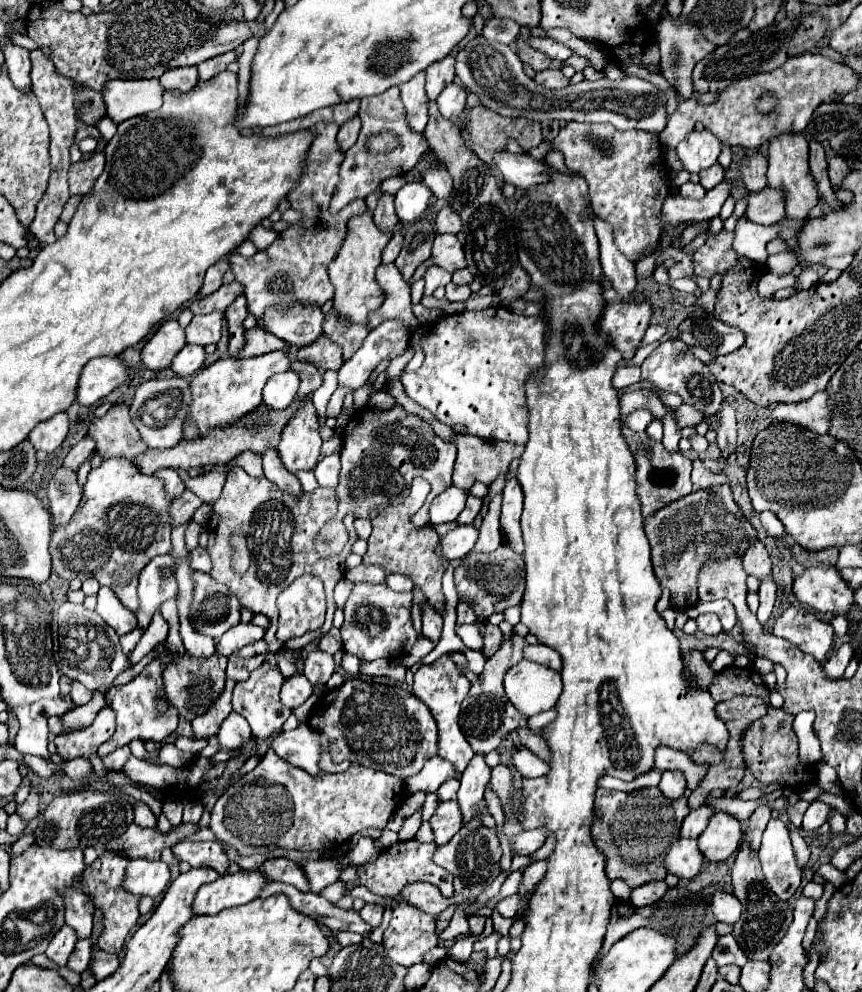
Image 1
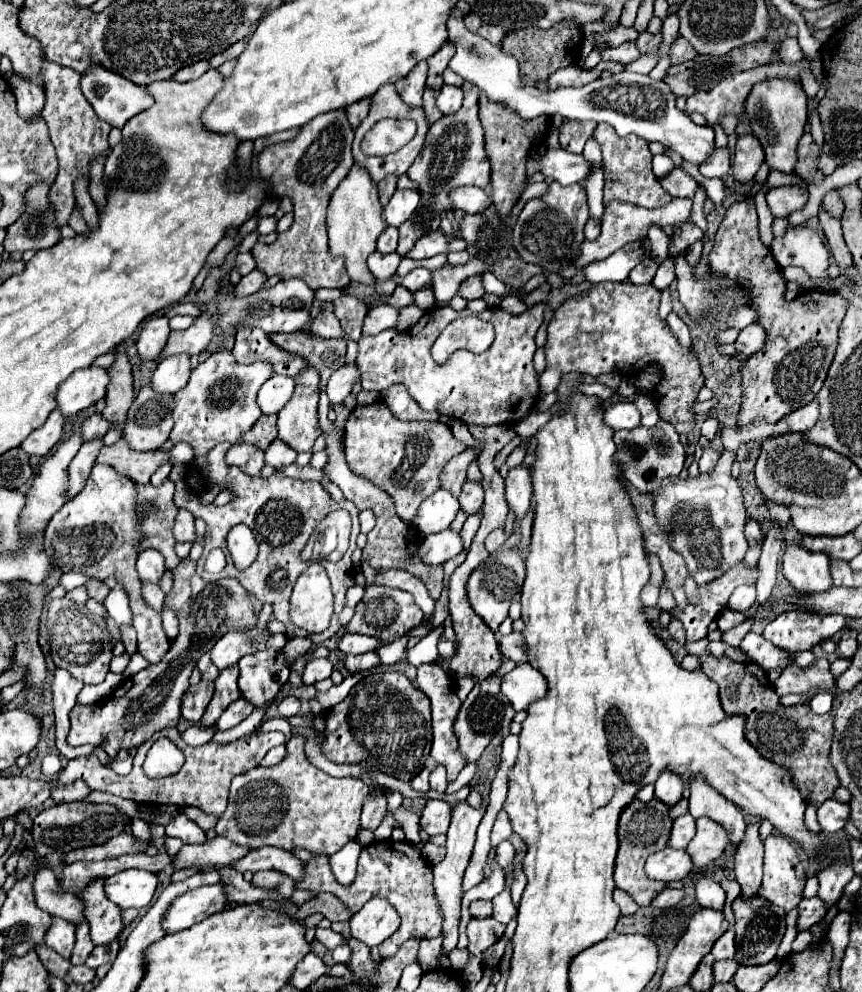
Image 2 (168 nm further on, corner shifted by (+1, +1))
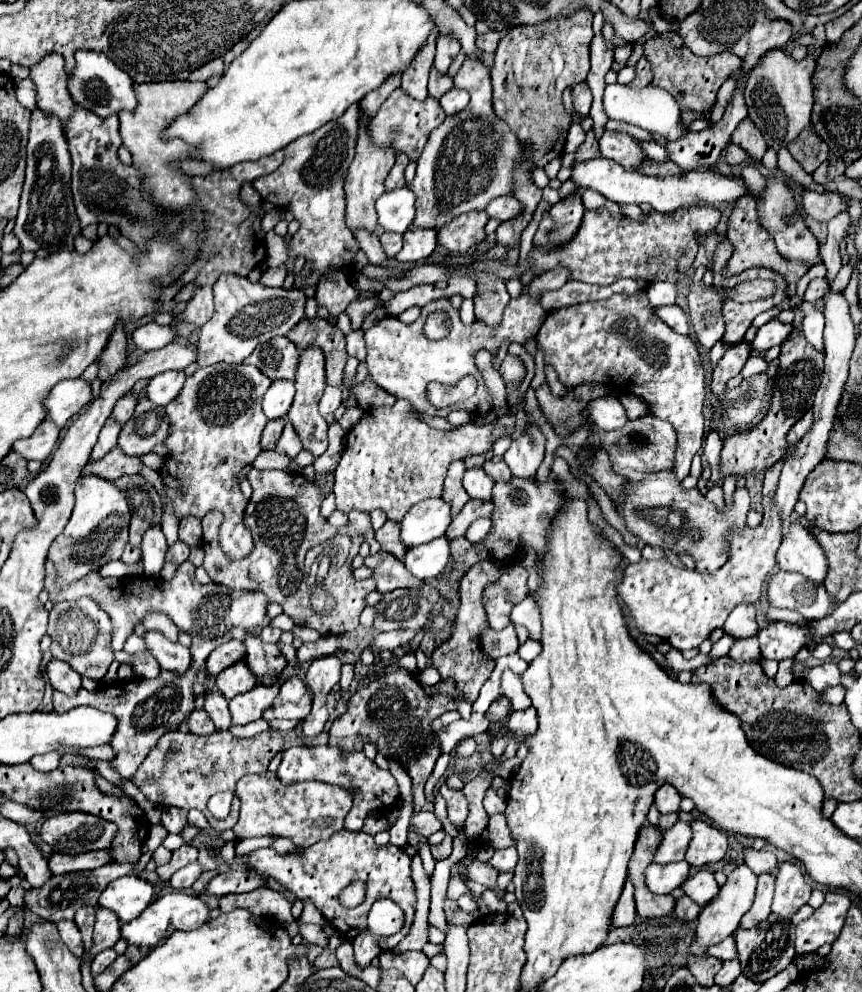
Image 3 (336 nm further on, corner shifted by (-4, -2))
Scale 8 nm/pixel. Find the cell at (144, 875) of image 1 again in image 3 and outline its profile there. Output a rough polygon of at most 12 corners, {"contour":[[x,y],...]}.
{"contour":[[122,876],[100,894],[98,906],[122,924],[138,918],[154,886]]}

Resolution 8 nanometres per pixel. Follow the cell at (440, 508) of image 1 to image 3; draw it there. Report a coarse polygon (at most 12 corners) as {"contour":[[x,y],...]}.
{"contour":[[418,502],[400,522],[402,544],[414,548],[446,534],[450,506]]}

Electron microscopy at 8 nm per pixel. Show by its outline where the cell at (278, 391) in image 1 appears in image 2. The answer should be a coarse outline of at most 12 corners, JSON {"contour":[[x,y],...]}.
{"contour":[[273,375],[263,383],[257,403],[265,415],[279,413],[291,399],[295,379]]}

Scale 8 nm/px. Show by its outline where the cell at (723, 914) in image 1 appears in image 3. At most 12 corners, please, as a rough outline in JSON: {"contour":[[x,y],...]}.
{"contour":[[698,870],[680,886],[696,904],[718,896],[714,874]]}

